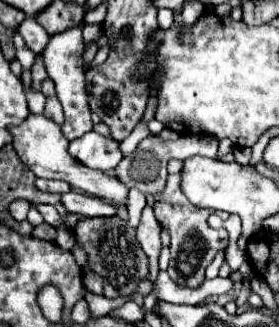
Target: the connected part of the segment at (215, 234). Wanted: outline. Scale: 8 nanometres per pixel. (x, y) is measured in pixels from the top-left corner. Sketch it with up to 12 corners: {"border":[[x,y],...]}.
{"border":[[169,175],[155,217],[171,233],[169,277],[195,289],[229,245]]}

